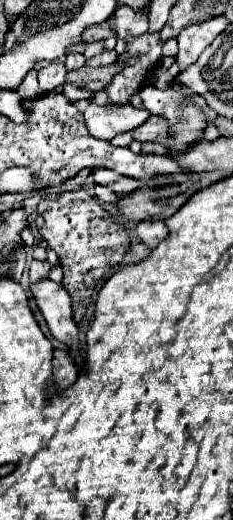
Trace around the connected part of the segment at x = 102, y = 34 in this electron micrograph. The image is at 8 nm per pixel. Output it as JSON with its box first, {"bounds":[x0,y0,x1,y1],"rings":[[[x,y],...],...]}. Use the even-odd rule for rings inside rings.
{"bounds":[83,18,115,50],"rings":[[[109,18],[107,22],[103,24],[95,24],[91,28],[85,30],[85,36],[83,40],[85,42],[95,42],[95,40],[105,40],[105,48],[107,50],[113,50],[115,48],[115,36],[113,36],[113,18]]]}

